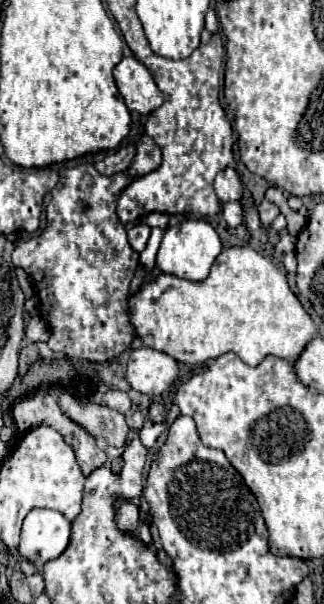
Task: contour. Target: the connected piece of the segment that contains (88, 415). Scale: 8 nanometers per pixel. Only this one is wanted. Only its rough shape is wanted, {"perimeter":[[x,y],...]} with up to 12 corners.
{"perimeter":[[60,390],[62,412],[104,438],[126,446],[128,426],[120,412],[104,404],[82,404]]}

